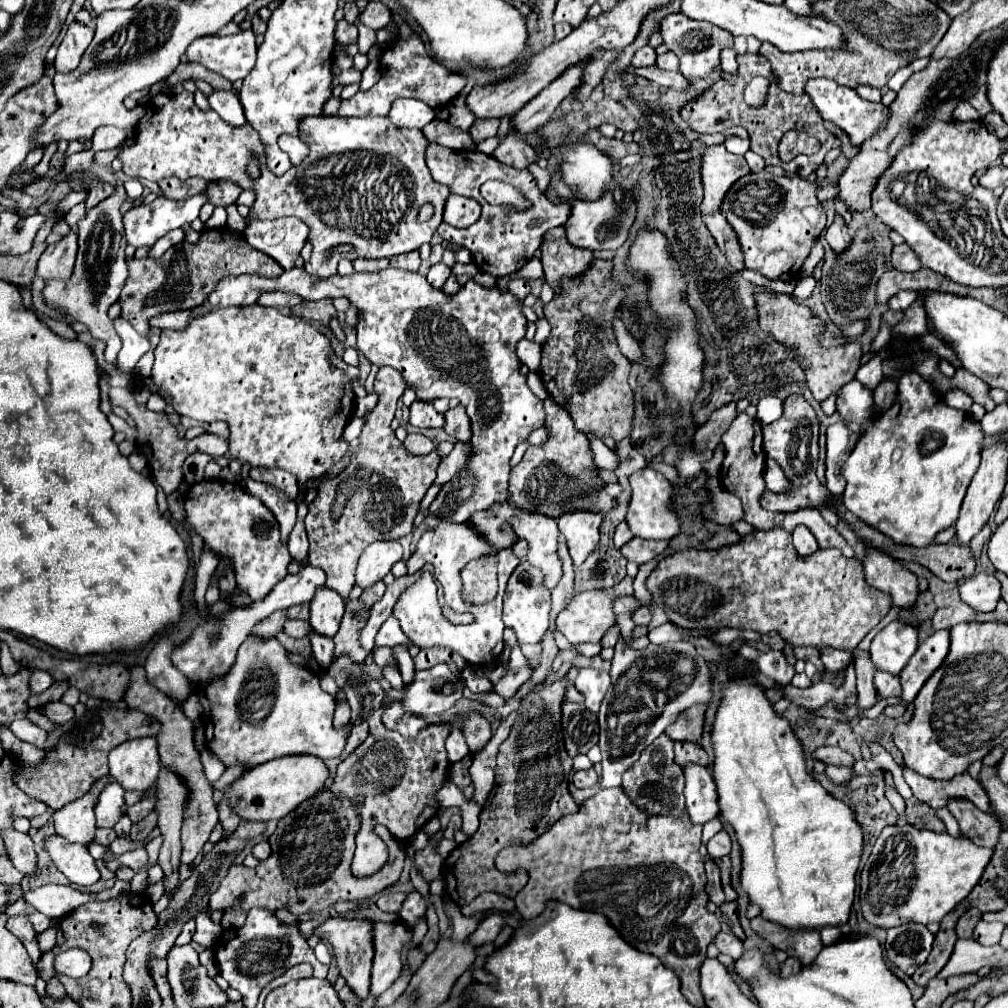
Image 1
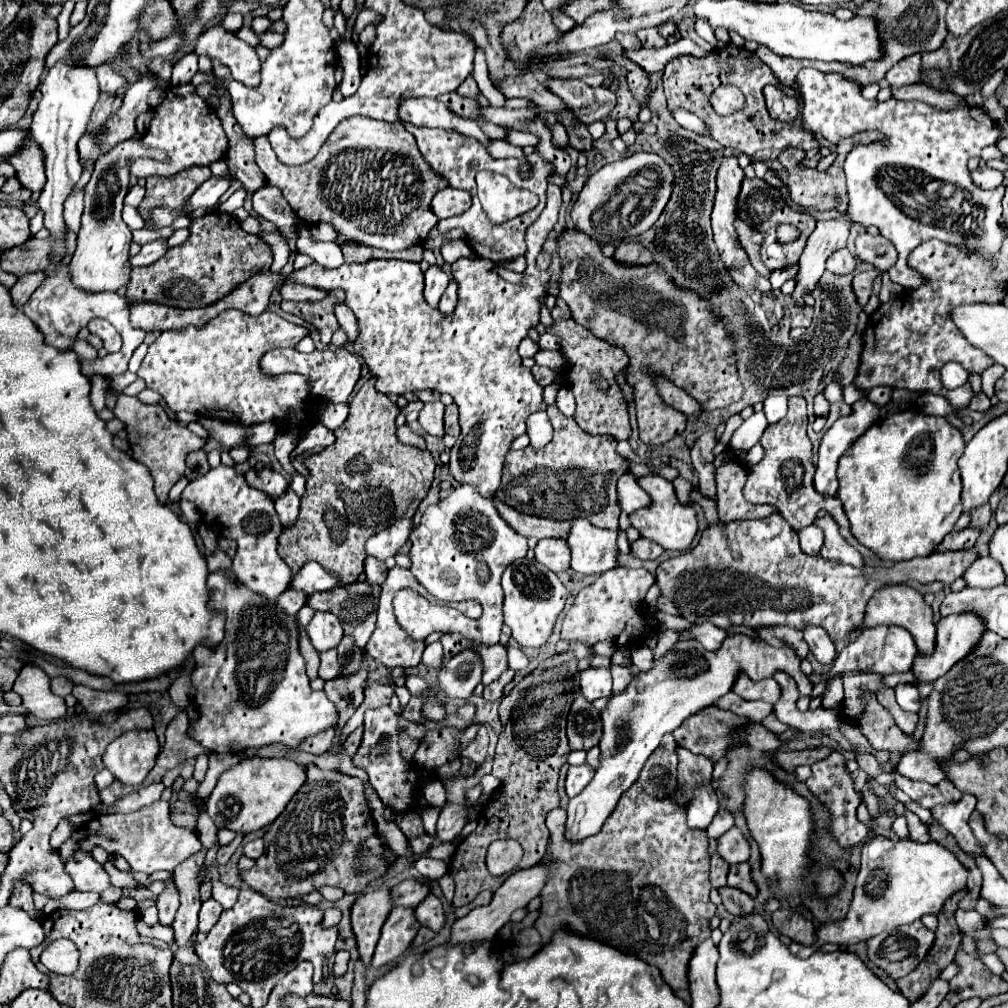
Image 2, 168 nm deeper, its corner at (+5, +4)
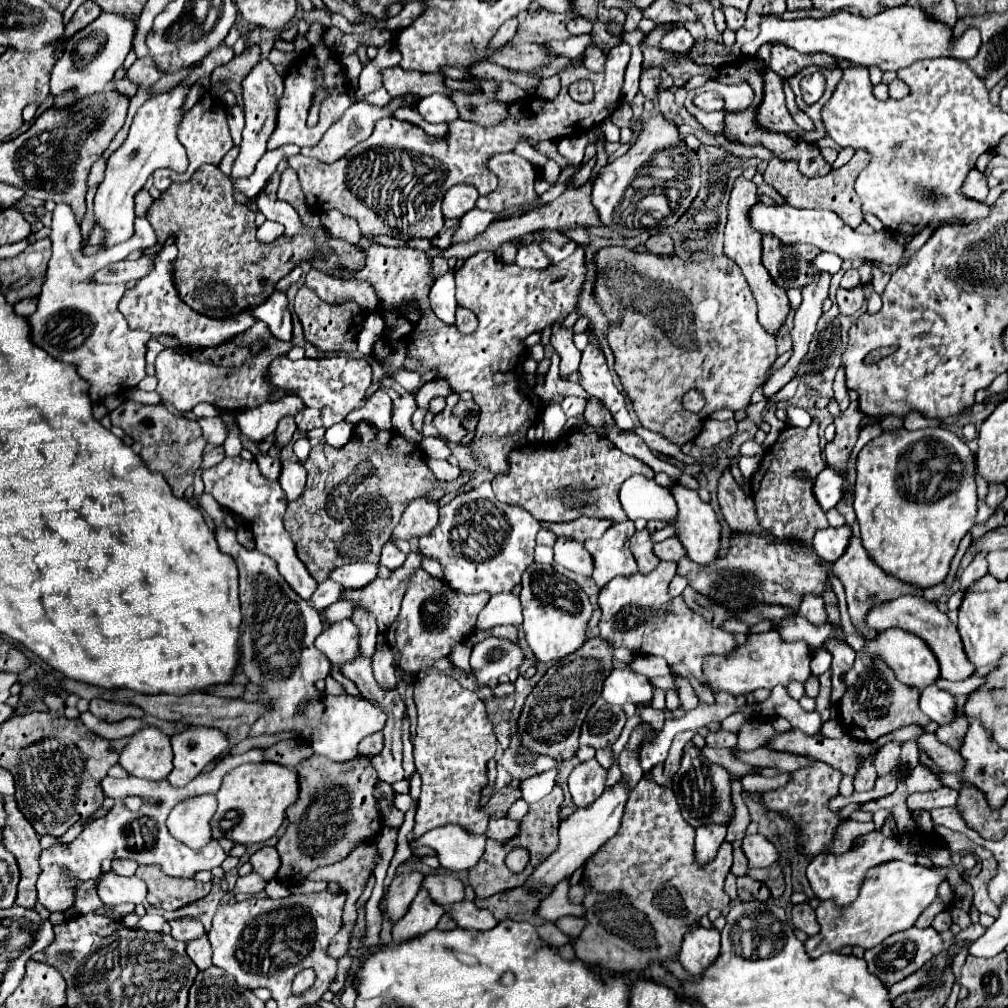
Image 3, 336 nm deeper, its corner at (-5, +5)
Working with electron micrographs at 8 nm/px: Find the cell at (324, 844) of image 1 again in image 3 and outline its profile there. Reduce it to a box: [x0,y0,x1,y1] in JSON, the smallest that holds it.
[277,755,381,887]

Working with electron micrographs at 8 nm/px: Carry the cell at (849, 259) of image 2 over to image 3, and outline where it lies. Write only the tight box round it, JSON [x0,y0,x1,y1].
[841,269,861,289]

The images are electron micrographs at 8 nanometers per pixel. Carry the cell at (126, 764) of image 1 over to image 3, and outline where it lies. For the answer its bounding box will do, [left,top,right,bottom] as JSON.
[119,727,173,781]

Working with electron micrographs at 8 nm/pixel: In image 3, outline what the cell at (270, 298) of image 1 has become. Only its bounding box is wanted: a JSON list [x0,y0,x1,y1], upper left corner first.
[305,269,379,313]

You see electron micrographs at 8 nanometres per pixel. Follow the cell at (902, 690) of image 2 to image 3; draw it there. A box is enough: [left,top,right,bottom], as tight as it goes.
[919,685,957,725]

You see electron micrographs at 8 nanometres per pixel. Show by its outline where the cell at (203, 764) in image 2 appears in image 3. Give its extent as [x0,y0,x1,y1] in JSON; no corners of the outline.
[37,749,269,911]

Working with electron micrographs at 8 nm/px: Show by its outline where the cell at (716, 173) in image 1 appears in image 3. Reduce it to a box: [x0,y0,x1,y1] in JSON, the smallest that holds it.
[725,177,789,335]

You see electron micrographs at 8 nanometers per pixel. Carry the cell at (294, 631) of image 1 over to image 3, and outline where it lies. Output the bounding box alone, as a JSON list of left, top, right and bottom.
[325,599,355,623]

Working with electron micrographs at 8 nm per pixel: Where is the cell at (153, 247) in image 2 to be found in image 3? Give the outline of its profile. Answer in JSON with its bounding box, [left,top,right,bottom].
[91,255,153,283]

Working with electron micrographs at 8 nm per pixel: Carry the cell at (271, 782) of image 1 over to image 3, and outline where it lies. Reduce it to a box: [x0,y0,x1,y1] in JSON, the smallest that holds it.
[211,763,299,845]

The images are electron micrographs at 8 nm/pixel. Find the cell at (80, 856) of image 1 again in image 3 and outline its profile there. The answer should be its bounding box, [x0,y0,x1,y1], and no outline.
[99,873,147,905]

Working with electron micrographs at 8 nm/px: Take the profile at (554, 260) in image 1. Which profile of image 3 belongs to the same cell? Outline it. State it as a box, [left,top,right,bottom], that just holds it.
[595,247,777,445]

